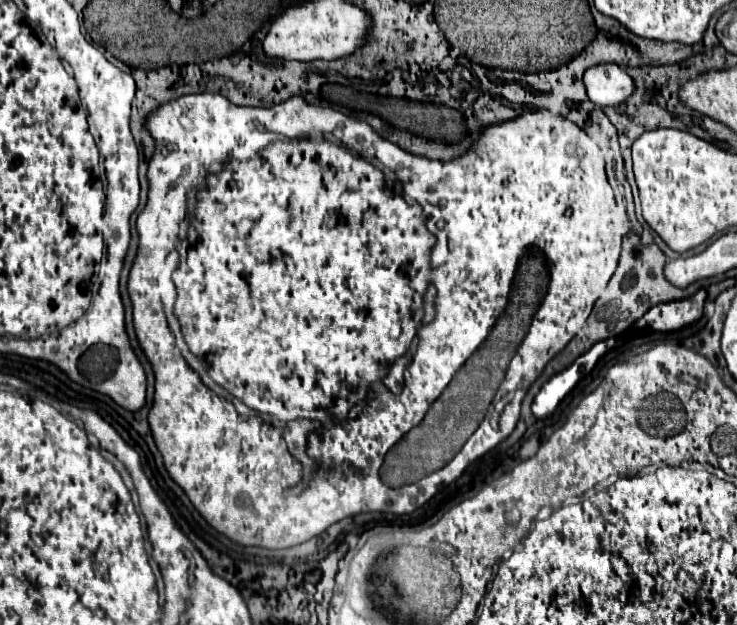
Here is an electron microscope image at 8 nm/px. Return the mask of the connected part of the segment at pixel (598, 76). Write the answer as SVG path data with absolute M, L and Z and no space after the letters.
M602 63L586 69L584 85L592 103L604 105L620 105L634 91L634 81L628 73L614 63Z

